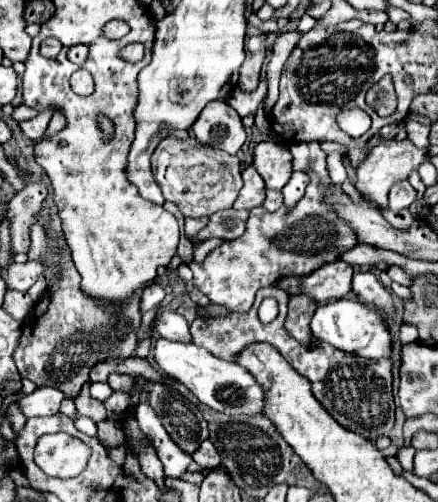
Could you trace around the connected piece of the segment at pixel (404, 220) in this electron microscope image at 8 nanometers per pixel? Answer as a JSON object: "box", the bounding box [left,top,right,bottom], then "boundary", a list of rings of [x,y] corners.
{"box":[383,208,415,230],"boundary":[[[405,208],[405,210],[399,210],[399,212],[385,210],[383,216],[385,216],[385,220],[387,220],[389,224],[393,224],[393,226],[399,228],[399,230],[409,230],[409,228],[413,226],[413,222],[415,222],[415,218],[411,216],[411,212],[409,212],[407,208]]]}

